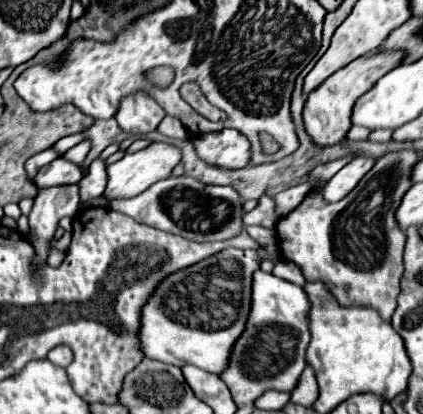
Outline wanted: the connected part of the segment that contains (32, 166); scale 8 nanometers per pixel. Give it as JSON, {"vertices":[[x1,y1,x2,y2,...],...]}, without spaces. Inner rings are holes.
{"vertices":[[47,148,45,152,37,152,37,154,33,154,33,156,25,162,25,170,27,170,29,178,33,178,41,166,46,166,53,162,57,156,59,156,59,154,57,154,53,148]]}

